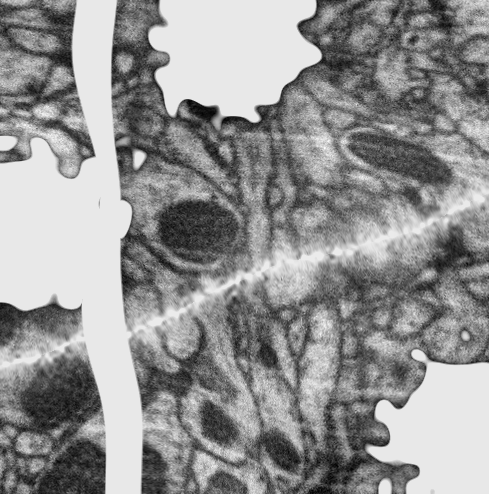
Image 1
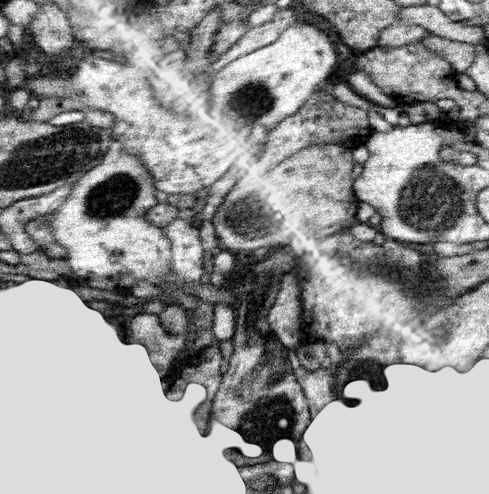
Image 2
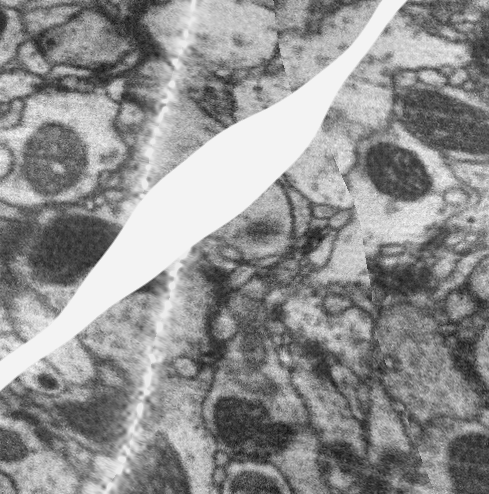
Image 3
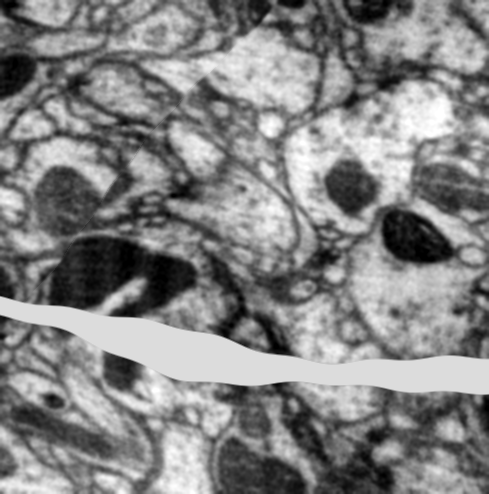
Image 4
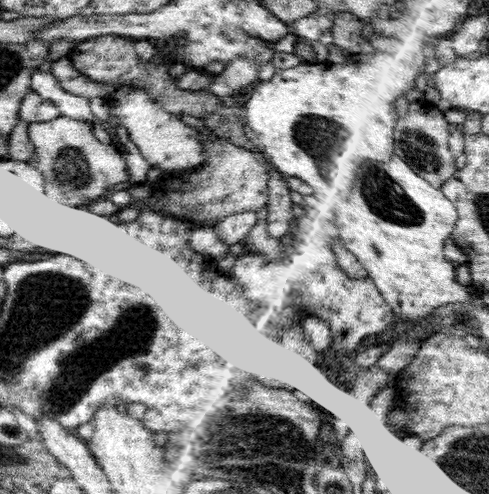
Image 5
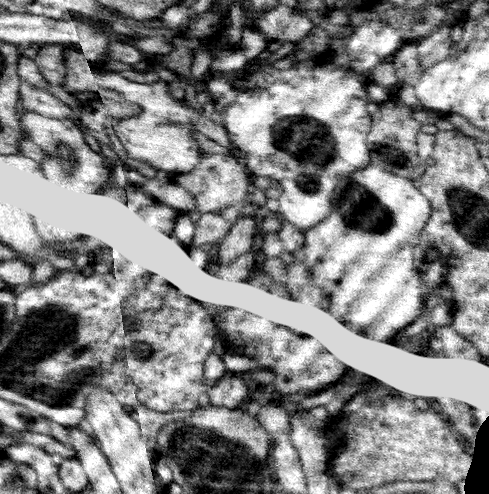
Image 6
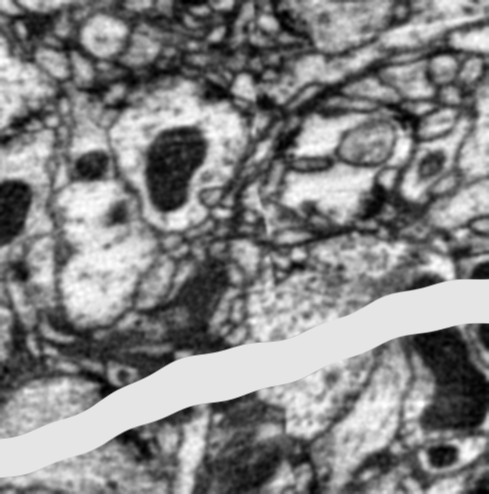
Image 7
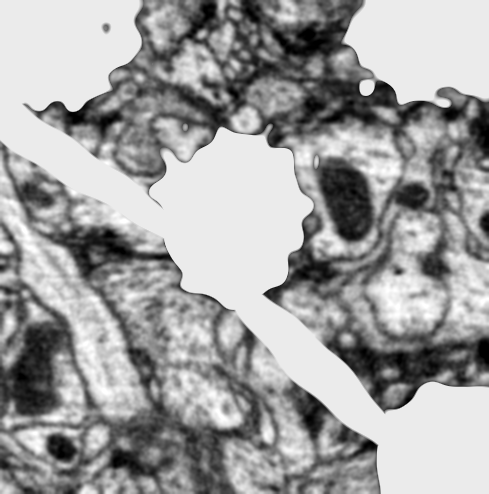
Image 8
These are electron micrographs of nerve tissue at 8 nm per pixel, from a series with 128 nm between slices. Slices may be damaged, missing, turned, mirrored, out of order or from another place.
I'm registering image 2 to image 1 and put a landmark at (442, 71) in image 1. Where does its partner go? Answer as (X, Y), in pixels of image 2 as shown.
(7, 49)

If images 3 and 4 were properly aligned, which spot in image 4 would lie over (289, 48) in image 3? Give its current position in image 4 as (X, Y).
(331, 139)

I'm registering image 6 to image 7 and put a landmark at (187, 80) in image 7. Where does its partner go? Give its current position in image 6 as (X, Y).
(296, 73)

